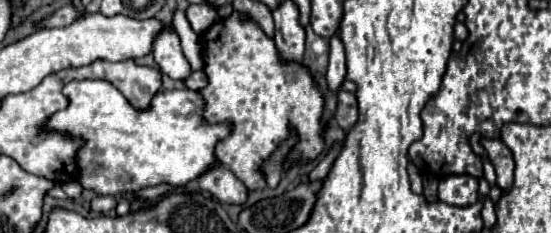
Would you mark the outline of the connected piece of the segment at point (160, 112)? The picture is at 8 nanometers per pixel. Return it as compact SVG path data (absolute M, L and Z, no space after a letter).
M70 81L62 93L70 101L68 107L56 111L44 127L84 141L76 155L78 183L98 195L138 191L160 183L184 187L216 163L214 145L230 133L226 123L206 125L202 121L204 99L190 89L158 91L148 109L132 107L108 81Z

